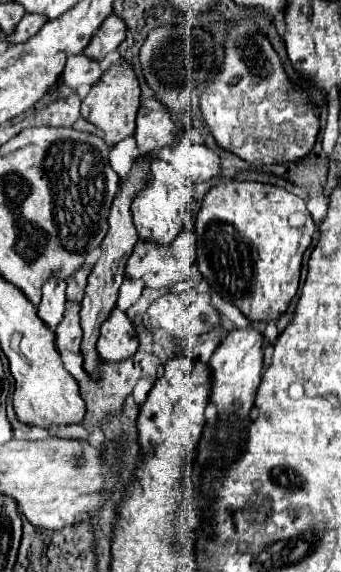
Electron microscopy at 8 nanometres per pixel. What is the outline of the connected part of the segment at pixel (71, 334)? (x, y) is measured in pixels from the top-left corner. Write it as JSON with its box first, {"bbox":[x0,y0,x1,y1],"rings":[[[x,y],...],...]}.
{"bbox":[55,303,81,355],"rings":[[[67,303],[67,311],[63,321],[59,323],[59,327],[55,329],[55,337],[57,337],[57,349],[63,351],[71,351],[79,355],[79,345],[81,345],[81,325],[79,325],[79,309],[75,307],[75,303]]]}

